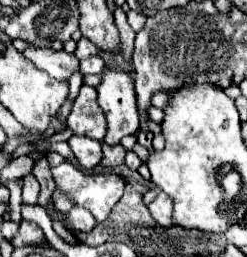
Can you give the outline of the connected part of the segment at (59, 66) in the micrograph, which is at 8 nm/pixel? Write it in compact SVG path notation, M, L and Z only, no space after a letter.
M28 45L22 51L22 55L54 79L70 79L70 75L78 71L78 59L66 51L54 51L50 47L42 49L36 45Z

